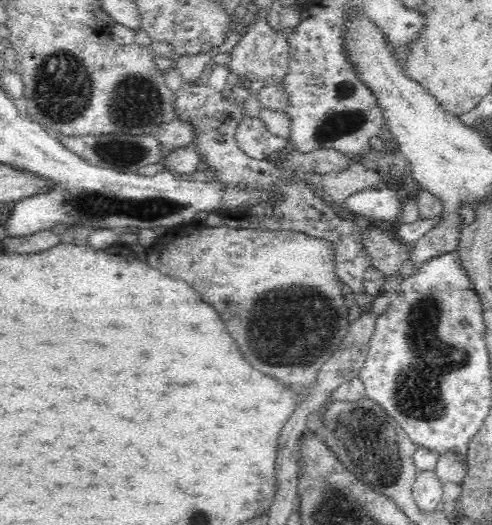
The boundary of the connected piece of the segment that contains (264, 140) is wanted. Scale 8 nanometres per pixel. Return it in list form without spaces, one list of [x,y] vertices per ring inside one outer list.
[[[245,116],[236,129],[236,143],[249,157],[258,160],[279,155],[288,146],[287,139],[274,136],[259,117]]]

